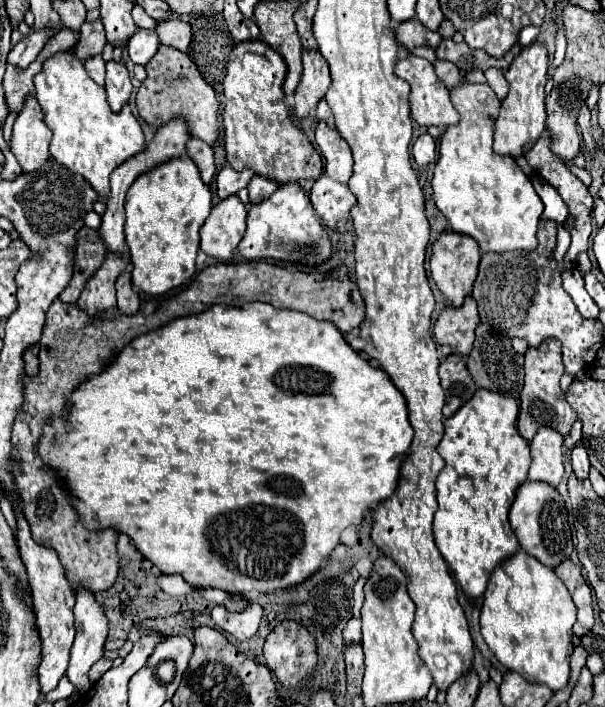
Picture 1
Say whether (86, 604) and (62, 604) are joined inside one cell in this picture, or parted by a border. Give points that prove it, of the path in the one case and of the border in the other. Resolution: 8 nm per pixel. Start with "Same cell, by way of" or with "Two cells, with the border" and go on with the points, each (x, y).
Two cells, with the border (66, 674), (69, 665), (70, 651), (76, 636), (73, 612), (76, 604), (75, 592)

